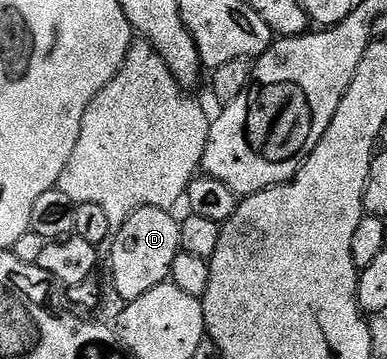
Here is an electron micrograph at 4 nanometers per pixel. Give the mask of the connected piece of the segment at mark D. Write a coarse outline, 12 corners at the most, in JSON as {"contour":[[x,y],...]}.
{"contour":[[141,207],[114,230],[120,302],[170,278],[181,251],[174,212]]}

